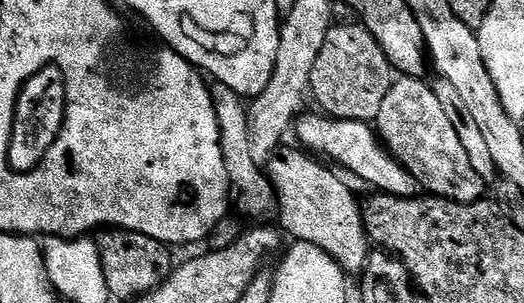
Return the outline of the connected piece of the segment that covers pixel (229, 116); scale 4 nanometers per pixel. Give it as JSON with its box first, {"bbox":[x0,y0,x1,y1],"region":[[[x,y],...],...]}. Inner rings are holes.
{"bbox":[210,83,276,222],"region":[[[215,83],[210,90],[210,97],[216,110],[216,122],[220,126],[220,150],[224,154],[224,170],[230,179],[233,195],[236,197],[236,212],[239,217],[250,222],[258,222],[261,216],[275,211],[276,197],[269,175],[263,165],[252,158],[252,138],[248,138],[248,104],[243,97],[228,86]]]}

